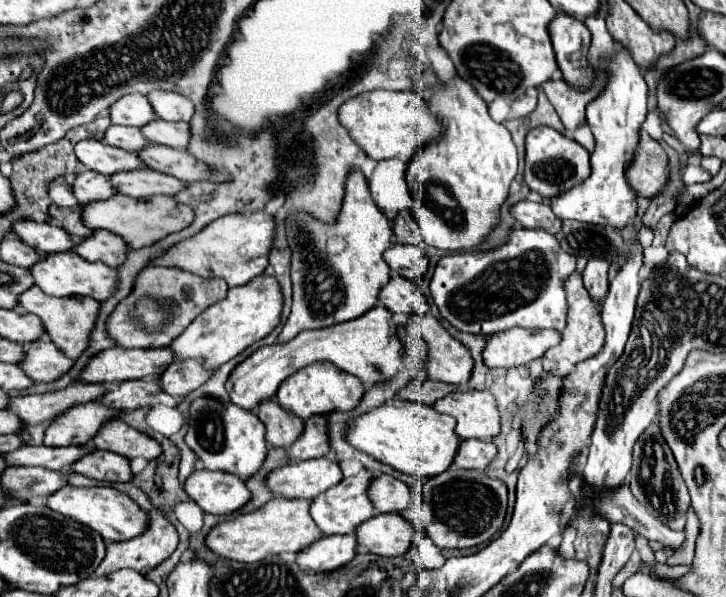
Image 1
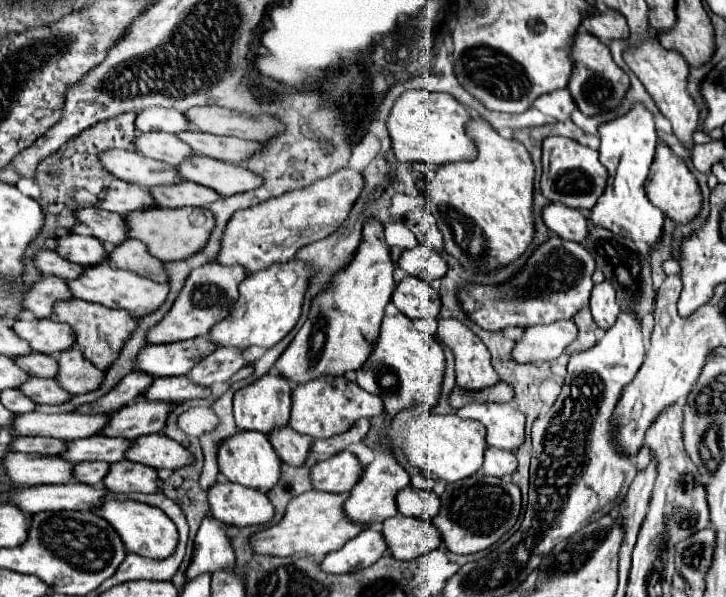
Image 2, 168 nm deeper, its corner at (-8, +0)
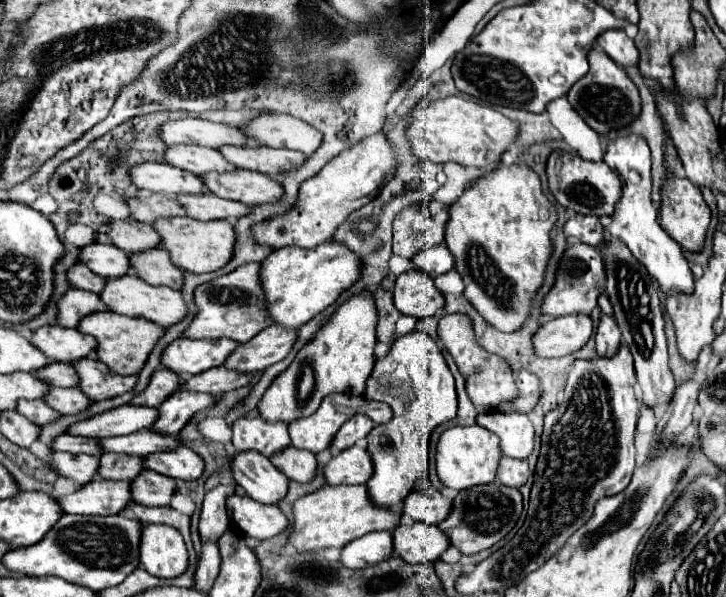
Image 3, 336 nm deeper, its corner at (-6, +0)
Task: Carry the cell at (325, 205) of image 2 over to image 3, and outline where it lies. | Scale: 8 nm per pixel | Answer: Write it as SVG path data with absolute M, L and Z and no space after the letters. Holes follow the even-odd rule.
M382 131L364 137L360 143L334 157L318 175L302 183L298 203L292 211L278 219L268 219L262 227L254 227L254 239L258 239L258 243L270 243L274 249L286 245L316 247L328 241L352 211L370 203L384 189L384 185L394 177L396 167L398 153Z

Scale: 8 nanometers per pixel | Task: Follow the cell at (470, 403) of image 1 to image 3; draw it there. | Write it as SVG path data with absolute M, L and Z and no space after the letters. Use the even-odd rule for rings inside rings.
M484 411L476 423L500 437L500 447L506 457L528 459L534 449L534 427L530 427L530 419L522 413Z

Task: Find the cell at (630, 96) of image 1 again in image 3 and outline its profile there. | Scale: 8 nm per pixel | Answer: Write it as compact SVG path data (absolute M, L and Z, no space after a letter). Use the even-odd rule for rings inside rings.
M638 135L616 137L614 143L608 145L604 161L610 169L616 169L622 179L622 199L618 201L616 213L612 215L612 223L606 227L610 235L620 237L634 257L648 269L654 277L662 293L686 293L694 291L694 275L690 265L680 249L680 245L658 225L658 211L650 199L652 177L650 177L650 149L646 141Z

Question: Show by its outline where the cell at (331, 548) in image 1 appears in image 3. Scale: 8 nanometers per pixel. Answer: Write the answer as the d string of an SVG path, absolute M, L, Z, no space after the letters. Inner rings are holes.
M366 533L342 549L340 561L350 569L364 569L388 559L392 551L392 533Z

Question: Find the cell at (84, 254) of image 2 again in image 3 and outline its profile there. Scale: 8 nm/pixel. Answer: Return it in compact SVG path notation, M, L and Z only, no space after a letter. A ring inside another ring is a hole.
M94 243L84 249L80 249L82 263L88 265L96 275L104 279L118 279L128 275L130 271L130 255L116 245L104 245L104 243Z

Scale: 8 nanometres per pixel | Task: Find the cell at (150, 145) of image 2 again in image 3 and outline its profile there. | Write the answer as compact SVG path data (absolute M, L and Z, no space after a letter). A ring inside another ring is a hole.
M170 145L166 149L166 161L174 167L186 169L196 175L204 175L210 171L234 171L236 167L230 165L218 149L198 147L198 145Z

